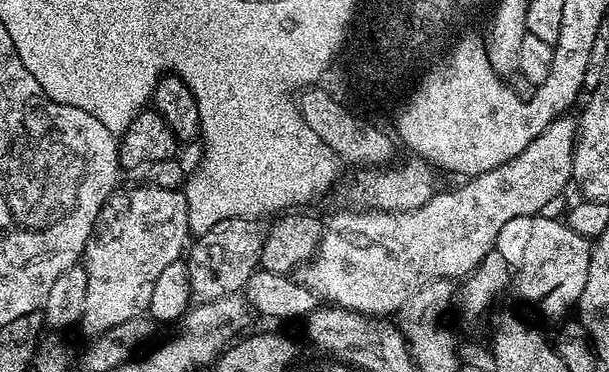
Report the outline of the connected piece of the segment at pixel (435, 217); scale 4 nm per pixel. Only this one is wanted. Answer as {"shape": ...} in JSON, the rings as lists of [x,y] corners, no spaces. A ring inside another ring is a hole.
{"shape":[[[565,114],[558,117],[554,122],[550,122],[550,126],[546,126],[546,130],[542,130],[542,134],[538,134],[538,138],[534,138],[534,142],[530,142],[530,146],[526,146],[526,150],[522,150],[522,154],[518,154],[510,162],[506,162],[502,166],[498,166],[489,172],[483,172],[480,176],[473,176],[465,179],[461,188],[456,188],[453,192],[437,191],[431,200],[427,200],[425,204],[418,209],[412,209],[409,212],[381,212],[369,210],[344,210],[348,212],[340,212],[337,216],[332,216],[326,220],[324,224],[324,235],[320,237],[320,246],[316,250],[316,255],[303,265],[302,283],[310,289],[321,301],[327,302],[329,305],[338,308],[349,308],[355,312],[363,312],[365,316],[382,316],[391,317],[393,314],[399,313],[405,302],[418,291],[422,286],[426,286],[426,282],[431,280],[451,280],[455,281],[456,276],[461,278],[467,277],[475,272],[484,259],[487,258],[489,252],[496,247],[496,239],[502,230],[502,226],[506,226],[506,222],[510,222],[510,218],[522,218],[523,216],[537,215],[542,206],[546,205],[555,195],[563,193],[567,184],[572,180],[572,151],[576,145],[576,129],[578,127],[575,119],[571,120],[571,115]]]}

